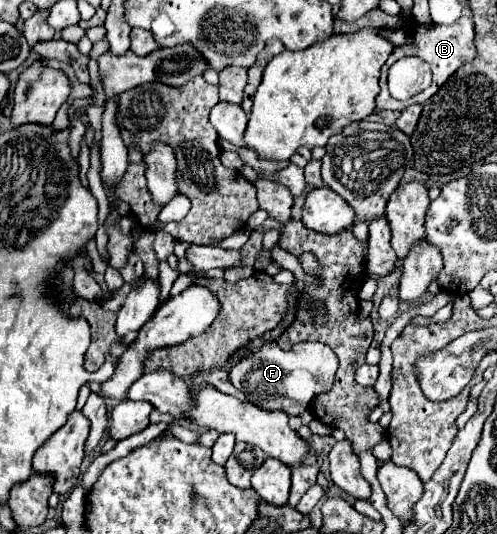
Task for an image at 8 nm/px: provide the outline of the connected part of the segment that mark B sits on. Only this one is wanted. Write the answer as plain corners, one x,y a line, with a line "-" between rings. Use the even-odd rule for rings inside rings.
460,18
454,25
418,25
414,19
410,19
410,25
414,27
414,37
416,37
416,45
402,45
402,47
396,47
394,49
394,53
388,57
388,61
384,63
384,67
382,67
382,75
380,75
380,95
378,95
378,99
376,99
376,107
378,109
398,109
398,111
402,111
402,109
406,109
408,105
412,105
412,103
420,103
420,105
424,105
442,85
444,85
444,81
456,71
456,69
460,69
464,63
468,63
468,61
472,61
474,57
476,57
476,47
474,47
474,22
472,18
-
410,55
414,55
414,57
420,57
420,59
424,59
428,65
430,65
430,69
432,69
432,85
424,91
424,93
418,93
418,95
414,95
412,99
408,99
408,101
398,101
391,97
390,93
388,93
388,87
386,87
386,75
388,75
388,69
398,61
398,59
402,59
402,57
410,57

